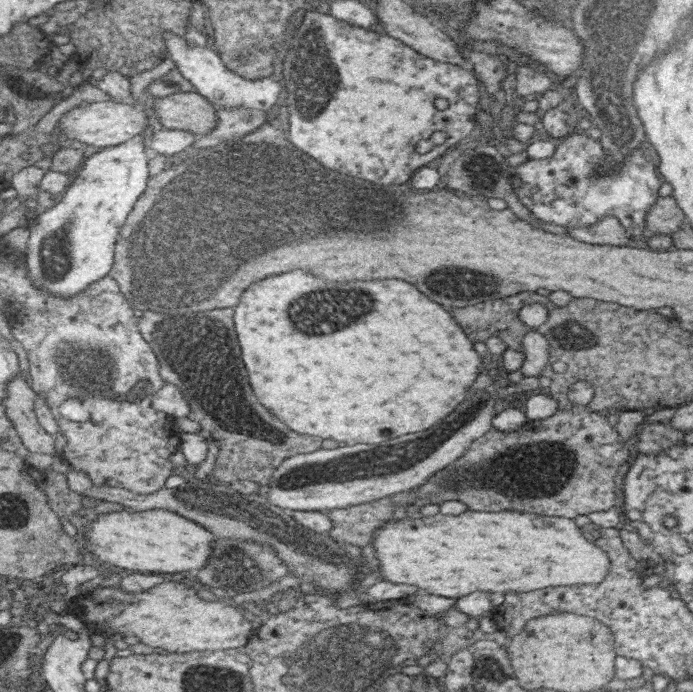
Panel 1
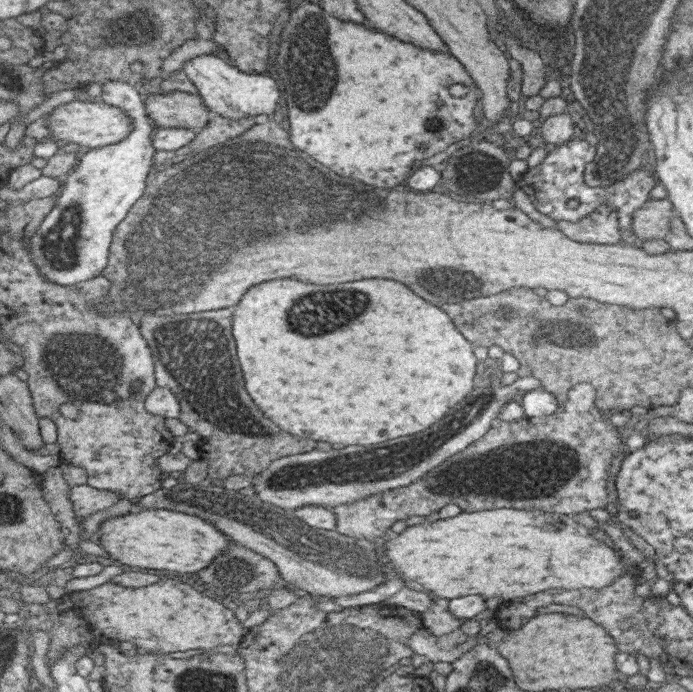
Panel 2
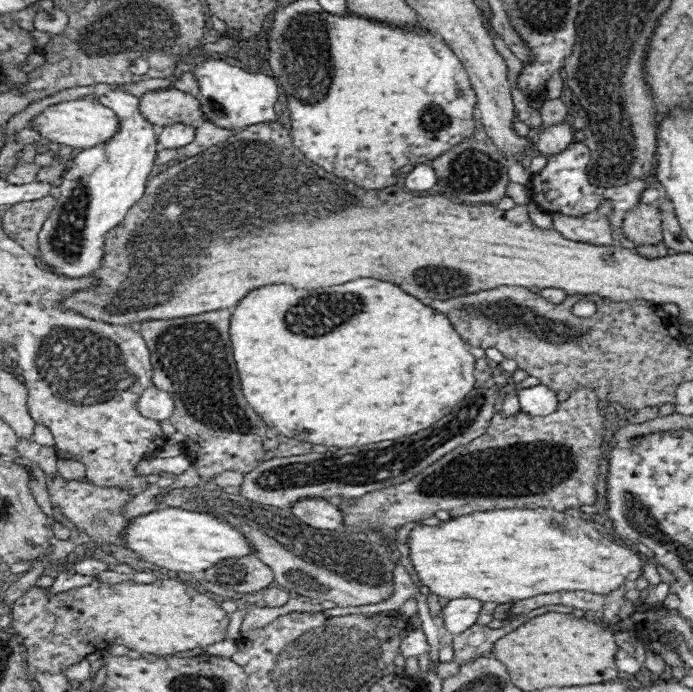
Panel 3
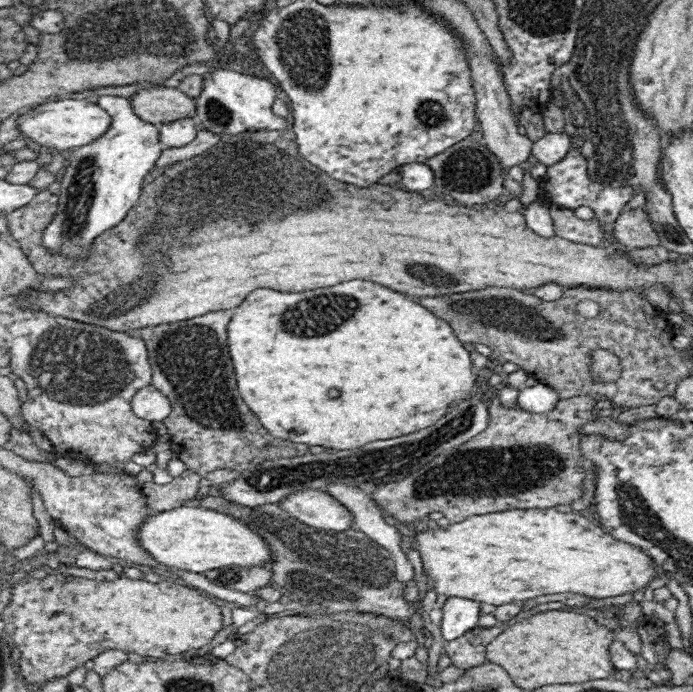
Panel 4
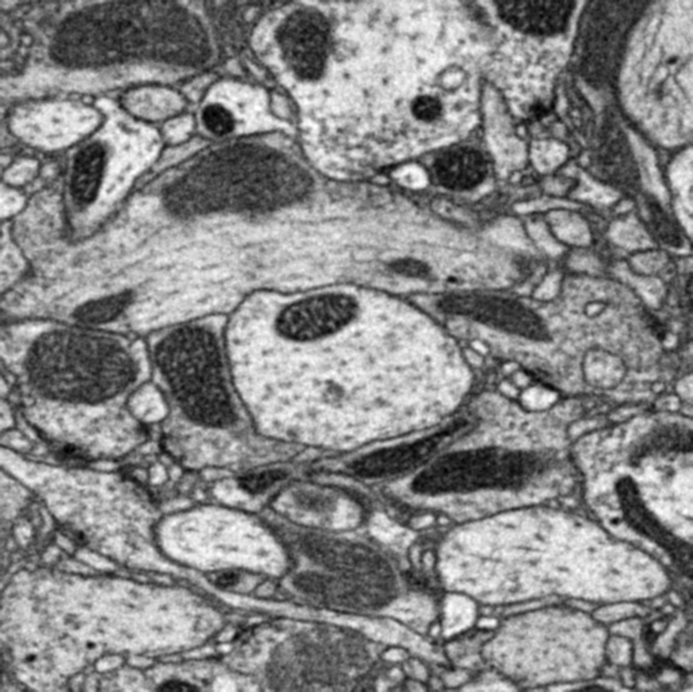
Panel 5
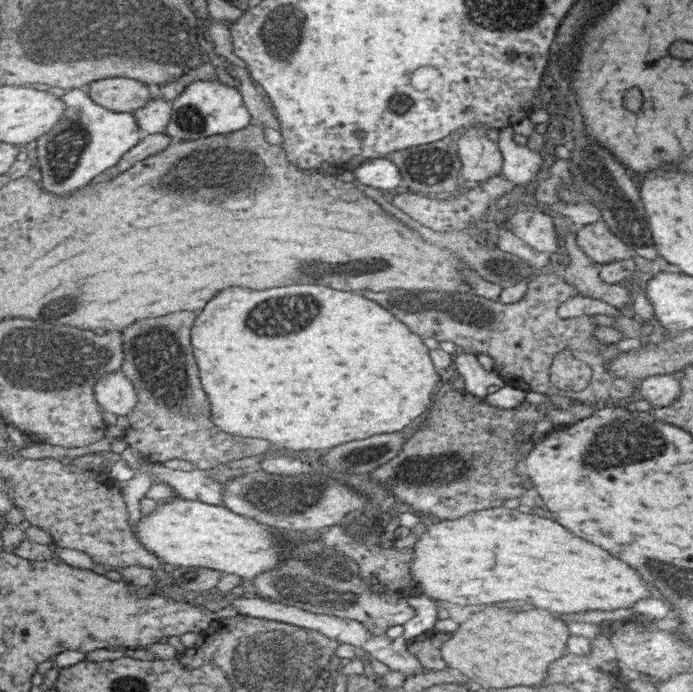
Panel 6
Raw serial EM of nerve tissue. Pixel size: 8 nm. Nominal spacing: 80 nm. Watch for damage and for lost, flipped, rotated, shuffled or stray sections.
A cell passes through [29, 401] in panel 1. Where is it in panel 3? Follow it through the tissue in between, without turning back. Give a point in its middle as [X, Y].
[11, 399]

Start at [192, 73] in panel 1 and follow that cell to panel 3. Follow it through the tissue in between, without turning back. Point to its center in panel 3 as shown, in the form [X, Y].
[234, 100]

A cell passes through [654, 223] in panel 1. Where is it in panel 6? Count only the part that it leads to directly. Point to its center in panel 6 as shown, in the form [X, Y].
[597, 241]

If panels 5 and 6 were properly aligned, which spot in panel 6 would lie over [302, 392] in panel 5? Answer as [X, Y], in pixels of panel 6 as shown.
[271, 389]

